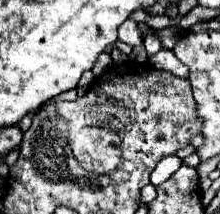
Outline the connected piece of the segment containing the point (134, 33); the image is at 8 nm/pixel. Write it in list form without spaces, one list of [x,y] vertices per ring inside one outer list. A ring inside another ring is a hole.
[[[127,19],[121,27],[119,27],[119,39],[127,45],[131,45],[133,49],[141,49],[143,47],[143,35],[137,27],[137,23],[133,19]]]

